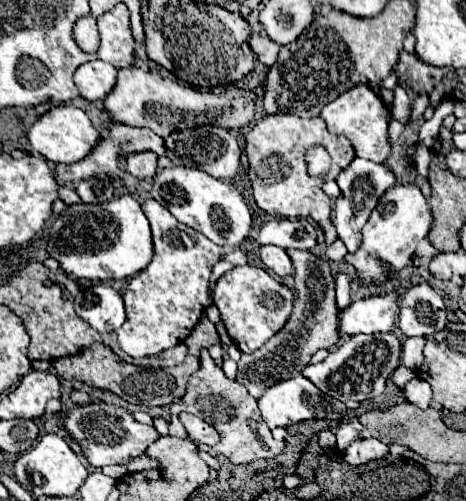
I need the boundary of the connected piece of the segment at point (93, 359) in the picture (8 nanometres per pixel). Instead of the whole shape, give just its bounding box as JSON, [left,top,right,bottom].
[52,314,220,408]

